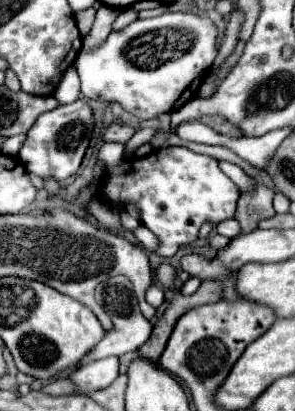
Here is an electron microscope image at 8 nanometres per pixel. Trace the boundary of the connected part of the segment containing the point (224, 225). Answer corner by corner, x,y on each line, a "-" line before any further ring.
227,219
227,221
221,221
217,227
217,233
219,235
225,235
227,239
233,239
241,233
241,227
239,227
239,221
237,219

